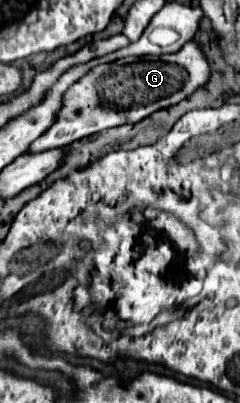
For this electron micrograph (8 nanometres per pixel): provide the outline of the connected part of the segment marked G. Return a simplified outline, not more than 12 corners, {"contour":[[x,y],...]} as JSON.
{"contour":[[195,42],[97,64],[67,88],[45,152],[139,122],[209,80]]}

